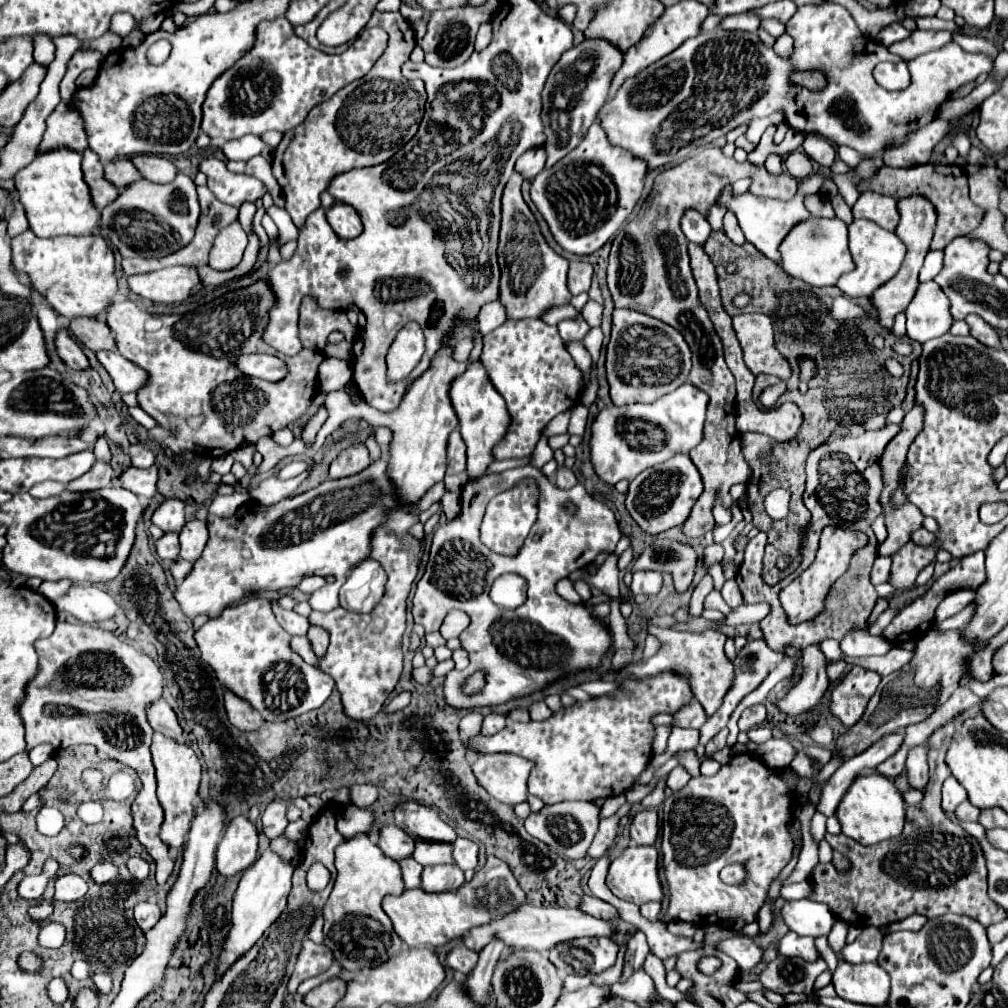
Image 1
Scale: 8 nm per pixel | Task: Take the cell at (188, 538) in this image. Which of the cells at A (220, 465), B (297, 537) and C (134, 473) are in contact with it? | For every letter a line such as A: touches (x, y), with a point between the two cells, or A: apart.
A: apart
B: touches (205, 543)
C: apart

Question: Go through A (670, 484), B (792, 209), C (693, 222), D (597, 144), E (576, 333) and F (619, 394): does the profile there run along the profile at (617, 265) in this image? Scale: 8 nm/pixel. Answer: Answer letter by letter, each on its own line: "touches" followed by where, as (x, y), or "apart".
A: touches (702, 483)
B: touches (775, 198)
C: touches (681, 217)
D: touches (619, 228)
E: apart
F: touches (676, 329)

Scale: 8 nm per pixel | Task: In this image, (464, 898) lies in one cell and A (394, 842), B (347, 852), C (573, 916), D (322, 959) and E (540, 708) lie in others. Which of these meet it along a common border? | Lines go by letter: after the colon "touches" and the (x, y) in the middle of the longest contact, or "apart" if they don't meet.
A: apart
B: touches (389, 917)
C: touches (484, 924)
D: apart
E: apart

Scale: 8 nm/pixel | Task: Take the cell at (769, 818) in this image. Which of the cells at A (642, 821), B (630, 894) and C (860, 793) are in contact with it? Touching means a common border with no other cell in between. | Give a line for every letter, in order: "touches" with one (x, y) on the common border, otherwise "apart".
A: touches (659, 825)
B: touches (660, 859)
C: apart

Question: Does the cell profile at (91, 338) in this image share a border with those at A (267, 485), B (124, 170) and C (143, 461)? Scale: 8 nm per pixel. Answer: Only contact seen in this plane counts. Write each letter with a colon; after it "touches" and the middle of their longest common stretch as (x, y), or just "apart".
A: apart
B: apart
C: apart

